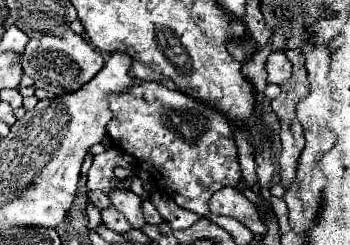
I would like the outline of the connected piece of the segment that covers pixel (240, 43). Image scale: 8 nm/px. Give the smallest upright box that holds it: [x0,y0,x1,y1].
[228,33,258,63]

